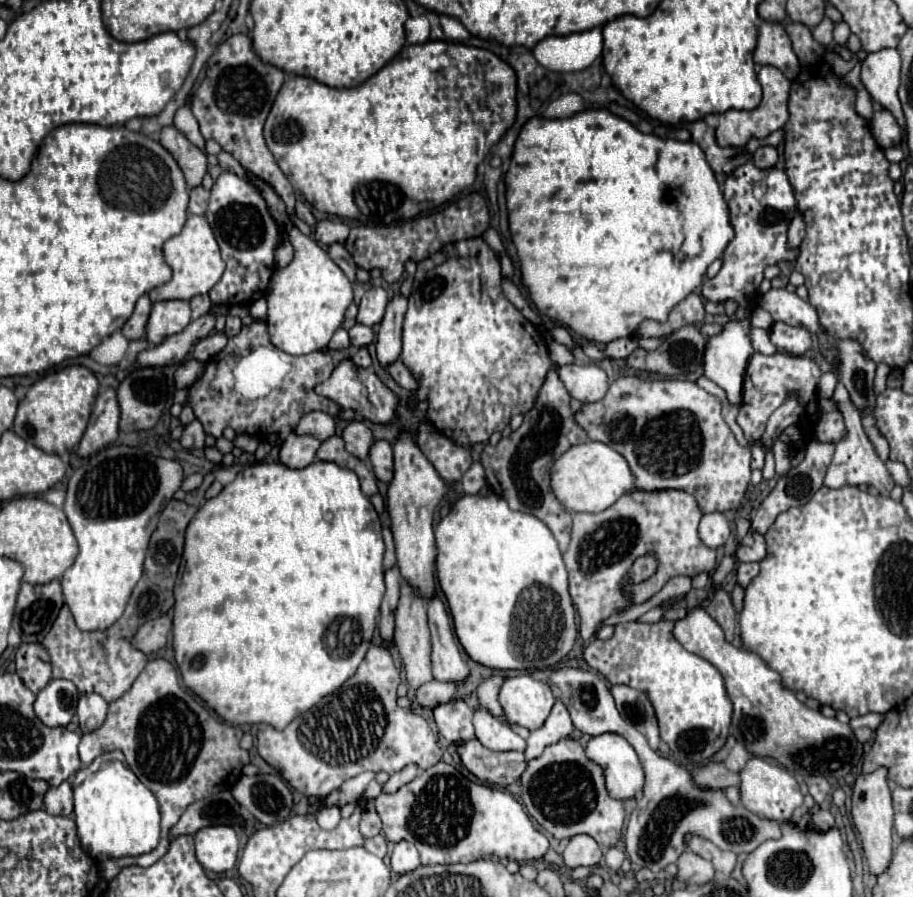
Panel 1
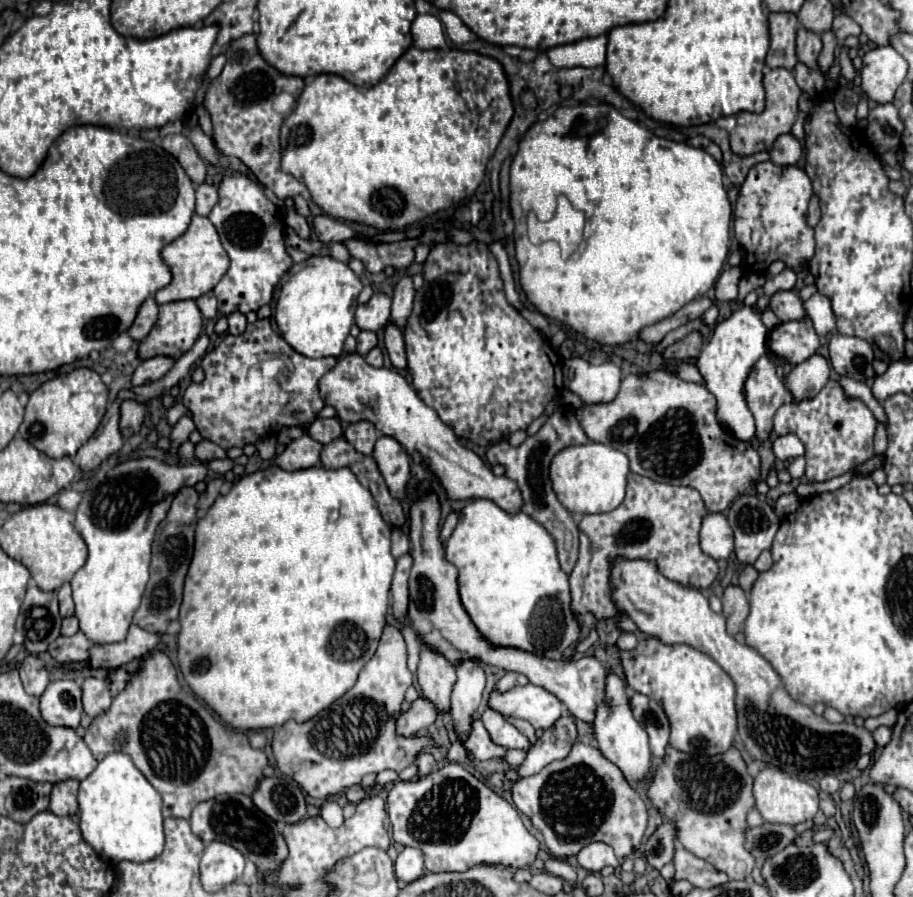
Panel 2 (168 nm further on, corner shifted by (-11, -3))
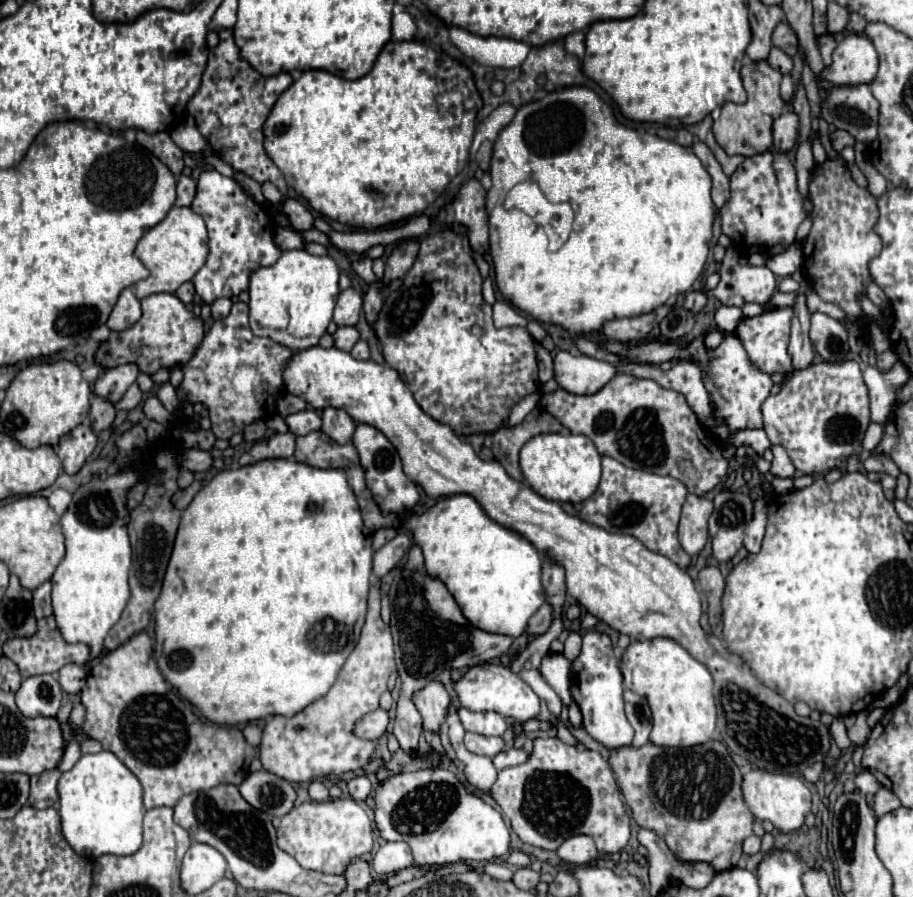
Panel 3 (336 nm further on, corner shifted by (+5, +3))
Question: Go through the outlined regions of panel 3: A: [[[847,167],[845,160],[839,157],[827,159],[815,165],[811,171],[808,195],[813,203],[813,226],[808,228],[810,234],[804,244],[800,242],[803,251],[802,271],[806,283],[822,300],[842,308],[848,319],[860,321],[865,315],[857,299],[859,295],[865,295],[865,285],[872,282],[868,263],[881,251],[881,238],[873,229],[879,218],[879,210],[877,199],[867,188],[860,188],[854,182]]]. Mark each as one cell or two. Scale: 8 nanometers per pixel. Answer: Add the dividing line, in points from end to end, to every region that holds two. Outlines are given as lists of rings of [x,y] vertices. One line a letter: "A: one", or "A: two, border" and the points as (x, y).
A: one

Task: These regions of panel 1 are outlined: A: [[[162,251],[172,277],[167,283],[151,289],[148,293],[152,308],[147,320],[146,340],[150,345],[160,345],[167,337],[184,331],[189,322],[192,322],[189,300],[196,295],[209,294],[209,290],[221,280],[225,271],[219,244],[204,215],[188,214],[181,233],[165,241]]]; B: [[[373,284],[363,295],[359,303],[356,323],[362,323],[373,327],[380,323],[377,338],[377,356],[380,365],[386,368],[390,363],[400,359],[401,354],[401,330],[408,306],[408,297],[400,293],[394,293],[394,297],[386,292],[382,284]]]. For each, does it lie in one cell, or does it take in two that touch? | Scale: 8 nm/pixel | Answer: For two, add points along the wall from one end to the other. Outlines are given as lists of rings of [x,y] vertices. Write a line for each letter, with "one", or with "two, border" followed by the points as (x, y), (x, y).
A: two, border (188, 300), (167, 299), (152, 302)
B: two, border (390, 297), (385, 310), (380, 322)

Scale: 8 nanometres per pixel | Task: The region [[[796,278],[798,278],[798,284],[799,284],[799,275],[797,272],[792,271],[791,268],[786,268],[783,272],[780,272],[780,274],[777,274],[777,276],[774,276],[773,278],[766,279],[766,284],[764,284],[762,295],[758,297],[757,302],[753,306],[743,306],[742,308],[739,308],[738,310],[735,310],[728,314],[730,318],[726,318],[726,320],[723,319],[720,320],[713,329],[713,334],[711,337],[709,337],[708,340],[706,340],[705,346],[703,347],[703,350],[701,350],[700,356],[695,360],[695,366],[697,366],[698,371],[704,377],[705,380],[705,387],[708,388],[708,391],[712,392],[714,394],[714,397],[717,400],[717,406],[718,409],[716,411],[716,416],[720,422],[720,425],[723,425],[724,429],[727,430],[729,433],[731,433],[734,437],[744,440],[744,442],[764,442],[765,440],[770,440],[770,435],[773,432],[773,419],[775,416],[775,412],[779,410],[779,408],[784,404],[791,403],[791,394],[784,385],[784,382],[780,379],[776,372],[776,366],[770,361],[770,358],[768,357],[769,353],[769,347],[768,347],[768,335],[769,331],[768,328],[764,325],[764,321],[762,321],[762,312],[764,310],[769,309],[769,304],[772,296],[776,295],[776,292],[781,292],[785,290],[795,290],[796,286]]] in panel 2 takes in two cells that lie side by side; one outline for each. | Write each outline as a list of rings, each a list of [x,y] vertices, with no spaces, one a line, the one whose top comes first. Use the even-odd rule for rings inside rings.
[[[786,268],[777,276],[773,278],[766,279],[766,284],[764,284],[762,295],[758,297],[757,302],[753,306],[743,306],[738,310],[735,310],[728,314],[730,318],[720,320],[713,329],[713,334],[706,340],[703,350],[701,350],[700,356],[695,360],[695,366],[697,366],[698,371],[704,377],[705,387],[708,388],[708,391],[714,394],[714,397],[717,400],[718,409],[716,411],[716,416],[720,422],[720,425],[723,425],[724,429],[731,433],[734,437],[744,440],[744,442],[754,442],[755,440],[755,420],[754,415],[748,409],[748,404],[744,396],[744,388],[747,385],[747,379],[751,374],[751,371],[755,367],[755,364],[758,363],[761,356],[768,355],[768,328],[764,325],[762,321],[762,312],[769,309],[769,304],[772,296],[776,295],[776,292],[781,292],[785,290],[795,290],[796,278],[798,278],[799,284],[799,275],[797,272],[792,271],[791,268]]]
[[[768,355],[760,357],[758,363],[751,371],[747,379],[747,385],[744,388],[744,396],[748,404],[748,409],[754,415],[755,420],[755,440],[756,442],[764,442],[770,440],[773,432],[773,419],[775,412],[784,404],[791,403],[791,394],[784,385],[776,372],[776,366],[770,361]]]

